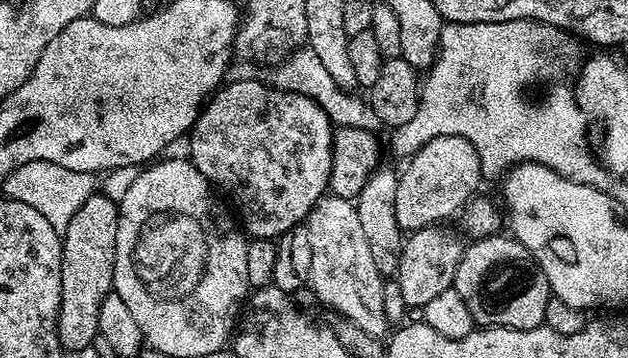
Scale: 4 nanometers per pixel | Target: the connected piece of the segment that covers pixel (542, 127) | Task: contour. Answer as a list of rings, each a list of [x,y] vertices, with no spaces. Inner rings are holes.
[[[538,20],[444,23],[435,63],[426,73],[419,89],[417,114],[413,114],[413,119],[405,122],[405,126],[390,133],[392,150],[403,158],[410,158],[435,138],[460,135],[473,144],[484,177],[502,177],[518,164],[540,164],[578,184],[588,183],[595,168],[595,160],[587,149],[589,116],[573,95],[572,85],[570,88],[567,84],[551,84],[536,104],[526,100],[527,88],[533,87],[538,80],[559,80],[566,72],[576,71],[581,60],[578,46],[562,28],[541,24]]]

